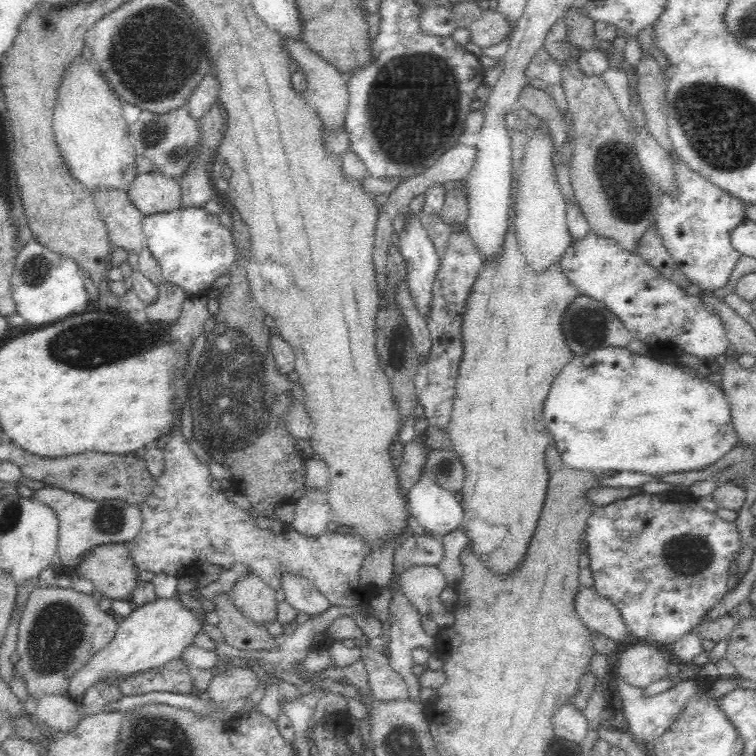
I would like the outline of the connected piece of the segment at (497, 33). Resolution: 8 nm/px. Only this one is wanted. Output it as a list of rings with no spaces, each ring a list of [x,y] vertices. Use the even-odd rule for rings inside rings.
[[[484,10],[469,26],[470,41],[487,50],[498,44],[508,32],[508,21],[497,11]]]

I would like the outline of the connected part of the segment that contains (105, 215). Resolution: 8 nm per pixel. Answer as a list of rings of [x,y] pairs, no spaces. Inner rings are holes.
[[[102,188],[92,193],[112,247],[139,256],[147,248],[142,226],[145,216],[130,202],[127,191]]]

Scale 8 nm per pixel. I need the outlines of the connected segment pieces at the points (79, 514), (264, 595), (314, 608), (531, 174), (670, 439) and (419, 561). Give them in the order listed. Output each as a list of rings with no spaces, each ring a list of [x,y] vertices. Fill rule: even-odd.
[[[50,486],[33,491],[29,498],[45,504],[55,512],[58,521],[58,558],[62,568],[77,567],[86,552],[90,552],[92,548],[132,540],[138,534],[142,524],[139,506],[128,506],[118,499],[96,502]]]
[[[255,574],[240,575],[229,596],[244,616],[261,626],[276,620],[276,590]]]
[[[284,571],[279,578],[285,602],[296,611],[306,612],[314,618],[330,608],[328,600],[303,576]]]
[[[544,124],[544,129],[535,132],[534,130],[528,130],[529,132],[529,140],[527,141],[527,146],[524,153],[524,163],[521,169],[521,174],[519,177],[519,187],[518,187],[518,196],[516,196],[516,216],[514,216],[514,227],[516,227],[517,240],[519,243],[519,250],[522,252],[522,255],[526,257],[526,261],[530,263],[530,267],[534,269],[534,271],[541,271],[544,267],[547,267],[548,264],[553,263],[555,260],[560,261],[560,258],[565,254],[566,251],[569,250],[570,246],[572,246],[572,239],[570,239],[570,233],[568,232],[567,227],[567,212],[566,212],[566,203],[564,199],[562,199],[562,194],[560,193],[559,184],[557,182],[557,172],[555,171],[556,164],[551,158],[551,153],[554,148],[554,142],[552,142],[552,136],[550,136],[550,131],[548,131],[548,127]]]
[[[594,348],[586,354],[575,355],[570,364],[563,366],[555,378],[556,380],[550,386],[548,396],[544,400],[544,406],[542,406],[542,422],[552,435],[556,450],[562,462],[568,468],[594,474],[597,472],[604,474],[609,470],[614,470],[614,472],[639,472],[640,474],[648,474],[648,476],[672,474],[700,470],[718,460],[737,444],[734,427],[731,423],[727,395],[722,391],[722,388],[712,385],[708,383],[708,380],[703,380],[698,376],[696,376],[698,378],[696,380],[691,372],[683,372],[679,366],[674,364],[662,364],[658,360],[632,354],[626,348]]]
[[[407,534],[392,557],[394,570],[398,573],[412,566],[437,566],[443,558],[443,541],[427,534]]]

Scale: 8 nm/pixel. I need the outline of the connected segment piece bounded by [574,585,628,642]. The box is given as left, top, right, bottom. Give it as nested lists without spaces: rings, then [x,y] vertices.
[[[580,585],[574,596],[574,609],[580,621],[590,631],[596,631],[619,642],[626,638],[628,629],[618,609],[607,599],[599,596],[593,588]]]

